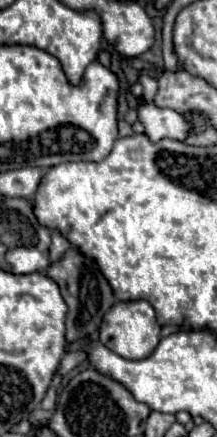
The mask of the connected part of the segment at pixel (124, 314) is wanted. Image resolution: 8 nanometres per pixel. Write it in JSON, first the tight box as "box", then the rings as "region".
{"box":[99,301,161,359],"region":[[[119,301],[117,305],[113,305],[113,309],[109,309],[109,313],[105,313],[101,329],[99,329],[99,341],[101,345],[105,345],[107,349],[111,349],[113,353],[125,357],[125,359],[145,359],[149,357],[155,347],[161,341],[161,325],[157,323],[155,317],[155,309],[151,307],[149,301]]]}

